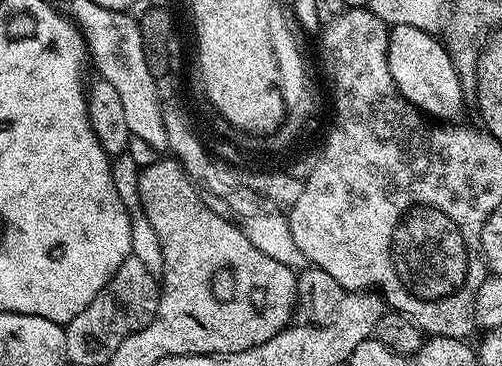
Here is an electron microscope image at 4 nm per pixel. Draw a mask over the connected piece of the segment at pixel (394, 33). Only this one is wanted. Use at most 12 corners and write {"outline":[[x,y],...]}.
{"outline":[[388,32],[398,92],[432,120],[459,119],[466,91],[437,35]]}

